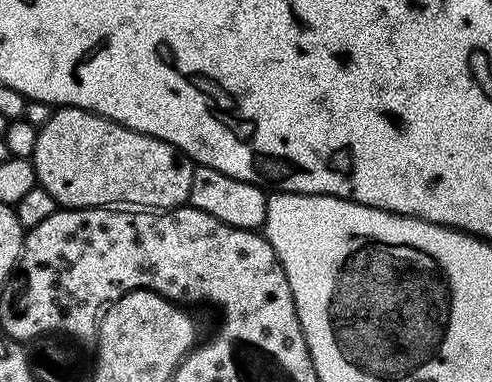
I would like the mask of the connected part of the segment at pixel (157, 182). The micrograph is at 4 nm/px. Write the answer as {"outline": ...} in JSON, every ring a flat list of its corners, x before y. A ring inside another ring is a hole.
{"outline":[[64,106,56,109,49,116,49,120,45,120,45,124,39,127,39,135,37,136,37,148,35,149,35,176,38,185,45,188,45,192,49,192,49,196,53,196,56,204,63,208,72,210,94,210,96,208,115,208,122,204,127,208,150,208,155,212,165,210,174,210,186,203,191,197,191,189,193,188,193,172,196,163,192,162,186,154,182,154,173,144,169,144,160,138,154,138,148,134,142,134,136,130,130,130,124,126,118,126,116,122,110,122,108,118,102,118,99,114,91,114,88,110,82,110,76,106]]}

